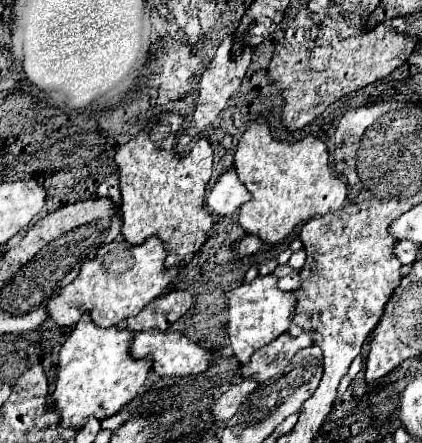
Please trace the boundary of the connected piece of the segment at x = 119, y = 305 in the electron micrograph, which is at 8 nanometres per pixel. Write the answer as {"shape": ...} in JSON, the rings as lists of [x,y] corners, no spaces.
{"shape":[[[157,236],[147,238],[143,244],[133,246],[127,240],[115,240],[101,248],[95,258],[81,266],[79,276],[65,286],[55,298],[49,300],[49,316],[59,326],[75,326],[85,312],[93,312],[91,320],[97,326],[115,326],[121,320],[137,316],[147,304],[151,304],[179,274],[179,268],[165,270],[165,248]]]}

